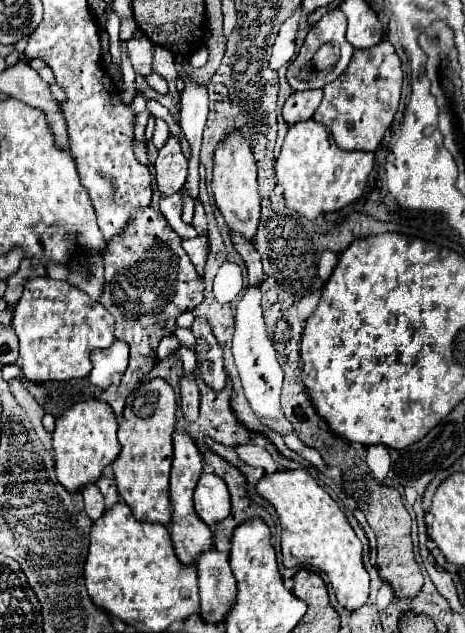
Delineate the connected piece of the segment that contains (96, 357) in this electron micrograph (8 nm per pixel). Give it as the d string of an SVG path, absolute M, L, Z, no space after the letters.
M114 341L108 349L94 349L90 353L92 371L88 375L88 381L100 389L106 389L110 385L118 385L126 367L128 367L128 347L122 341Z

